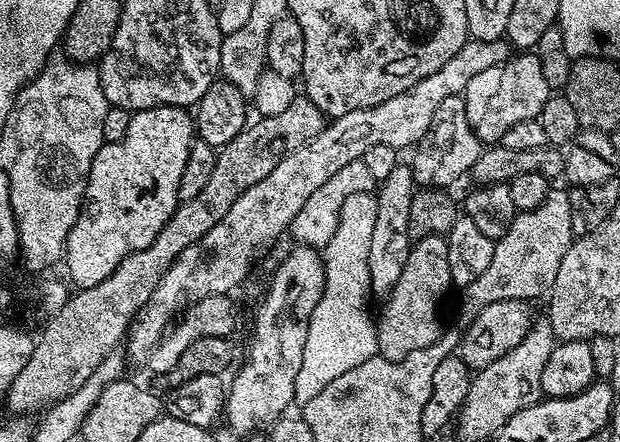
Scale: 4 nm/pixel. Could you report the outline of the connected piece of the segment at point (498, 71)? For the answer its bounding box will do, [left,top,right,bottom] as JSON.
[464,53,551,144]

